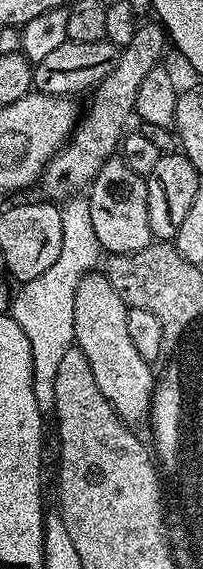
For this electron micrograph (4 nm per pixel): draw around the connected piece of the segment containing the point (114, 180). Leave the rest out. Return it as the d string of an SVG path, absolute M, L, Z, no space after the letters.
M119 156L106 158L87 190L91 225L99 236L102 251L109 254L134 254L154 241L147 216L147 184L142 175L131 172Z

